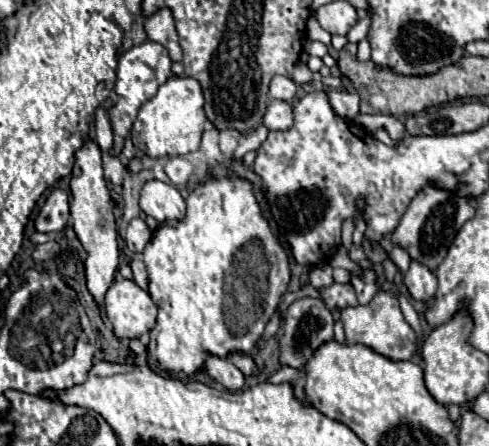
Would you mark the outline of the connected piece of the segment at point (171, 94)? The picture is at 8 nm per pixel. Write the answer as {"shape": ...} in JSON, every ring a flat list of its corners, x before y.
{"shape":[[169,78,159,92,141,106,137,120,133,122,131,142,137,150,141,150,149,158,161,156,183,156,199,148,201,136,205,126,205,112,203,112,203,92,199,82,193,78]]}

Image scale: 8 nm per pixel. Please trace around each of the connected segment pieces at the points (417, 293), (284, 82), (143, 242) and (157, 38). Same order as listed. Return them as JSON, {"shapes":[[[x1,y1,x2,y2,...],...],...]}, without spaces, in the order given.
{"shapes":[[[411,262,411,268,405,274,405,286,415,300,431,302,437,292,437,278,427,266,419,266,419,262]],[[275,76,271,80,269,86,269,94,275,100,283,100,283,102,293,102,297,96,297,86,295,82,291,82,287,76]],[[133,218,127,226,127,236,125,236,125,242,127,242,127,248,133,252,133,254,141,254,143,248,147,246,147,242,151,240,153,232,149,230,149,226,141,220,141,218]],[[167,8,157,10,147,22,145,22,145,32,151,42,157,42,167,48,171,62,181,60,181,46,179,46,179,36,175,32,175,22,171,18,171,12]]]}

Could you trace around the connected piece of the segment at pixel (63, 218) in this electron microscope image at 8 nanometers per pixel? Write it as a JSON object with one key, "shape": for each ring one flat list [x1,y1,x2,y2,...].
{"shape":[[55,188,35,218,37,232,59,232,69,220,69,198,61,188]]}

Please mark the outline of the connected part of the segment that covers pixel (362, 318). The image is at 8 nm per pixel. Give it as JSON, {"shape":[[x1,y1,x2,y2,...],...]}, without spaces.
{"shape":[[379,292,367,306,345,308,341,320,349,344,363,344,389,360,411,360,411,356,417,352,417,336,413,328,405,322,399,300,389,292]]}

